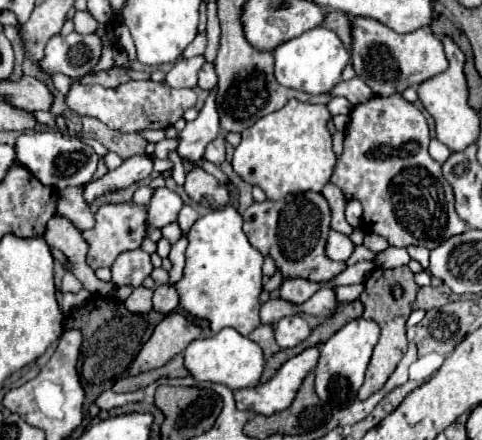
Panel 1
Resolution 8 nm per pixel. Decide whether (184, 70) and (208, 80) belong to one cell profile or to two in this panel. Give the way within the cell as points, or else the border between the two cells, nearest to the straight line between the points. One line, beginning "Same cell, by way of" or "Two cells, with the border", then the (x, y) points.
Two cells, with the border (197, 86), (199, 69), (201, 69), (203, 63), (205, 63), (206, 60)

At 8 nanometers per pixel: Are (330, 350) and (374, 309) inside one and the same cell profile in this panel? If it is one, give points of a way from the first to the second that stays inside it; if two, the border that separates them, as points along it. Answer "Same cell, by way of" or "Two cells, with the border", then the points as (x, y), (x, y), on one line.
Two cells, with the border (364, 316), (365, 319), (375, 321), (380, 327), (380, 339), (374, 348), (365, 378)

